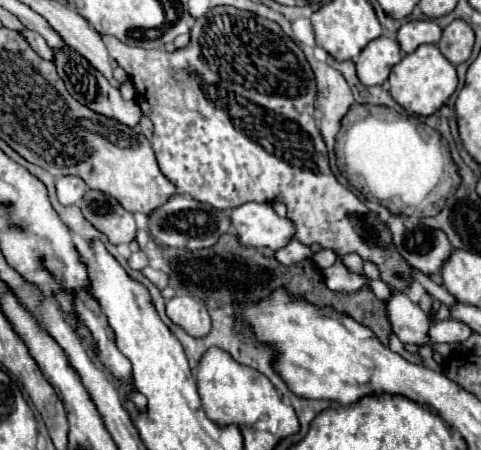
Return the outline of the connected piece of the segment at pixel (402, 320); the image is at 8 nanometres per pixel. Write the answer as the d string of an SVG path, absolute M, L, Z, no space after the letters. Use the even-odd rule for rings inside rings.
M391 291L389 299L385 301L385 309L391 329L401 339L401 343L417 343L417 345L429 343L427 337L429 319L421 311L421 307L413 303L405 293Z

